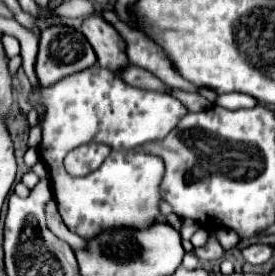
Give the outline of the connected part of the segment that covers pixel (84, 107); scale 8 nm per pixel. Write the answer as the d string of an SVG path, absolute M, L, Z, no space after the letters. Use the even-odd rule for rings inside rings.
M93 65L81 73L69 75L67 79L57 81L53 87L41 89L39 97L33 91L31 103L35 103L37 99L41 99L41 103L45 105L43 141L39 145L39 153L51 173L53 199L57 201L63 223L73 233L89 239L89 235L97 235L97 231L101 231L105 227L145 227L151 221L155 221L159 215L159 199L161 199L159 183L161 183L161 175L163 175L163 163L161 163L161 157L141 153L141 151L137 151L137 147L147 141L163 139L181 121L181 117L187 113L187 109L181 103L177 103L177 99L173 99L171 95L129 87L127 83L121 83L121 79L117 79L117 73L97 67L97 65ZM91 141L111 145L111 155L107 157L107 161L103 161L103 165L97 171L93 171L85 177L71 177L69 173L65 173L63 157L71 149L91 143Z

